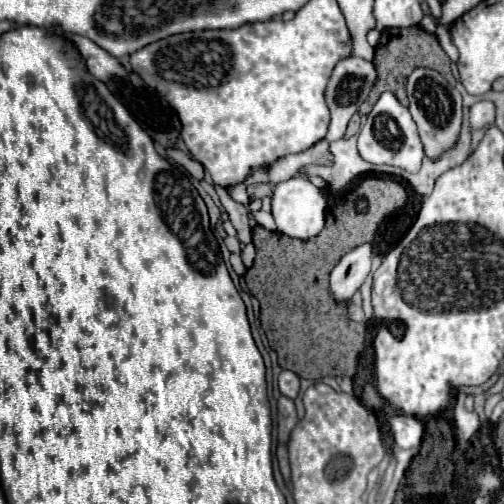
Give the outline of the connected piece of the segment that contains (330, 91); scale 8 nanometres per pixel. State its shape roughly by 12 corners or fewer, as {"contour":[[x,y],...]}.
{"contour":[[342,58],[328,82],[330,126],[340,140],[376,82],[372,62]]}

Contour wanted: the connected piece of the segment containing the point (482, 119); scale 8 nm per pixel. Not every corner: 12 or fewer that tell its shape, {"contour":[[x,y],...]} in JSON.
{"contour":[[480,100],[470,108],[470,126],[494,124],[494,104]]}

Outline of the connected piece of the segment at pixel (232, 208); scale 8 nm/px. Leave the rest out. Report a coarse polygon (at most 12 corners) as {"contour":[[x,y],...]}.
{"contour":[[214,184],[230,222],[248,222],[242,204],[228,196],[226,188]]}

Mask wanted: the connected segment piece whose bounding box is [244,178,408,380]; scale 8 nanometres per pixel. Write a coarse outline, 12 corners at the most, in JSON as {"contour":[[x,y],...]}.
{"contour":[[364,178],[310,240],[254,226],[244,278],[282,368],[354,376],[366,326],[330,298],[342,254],[402,208]]}

